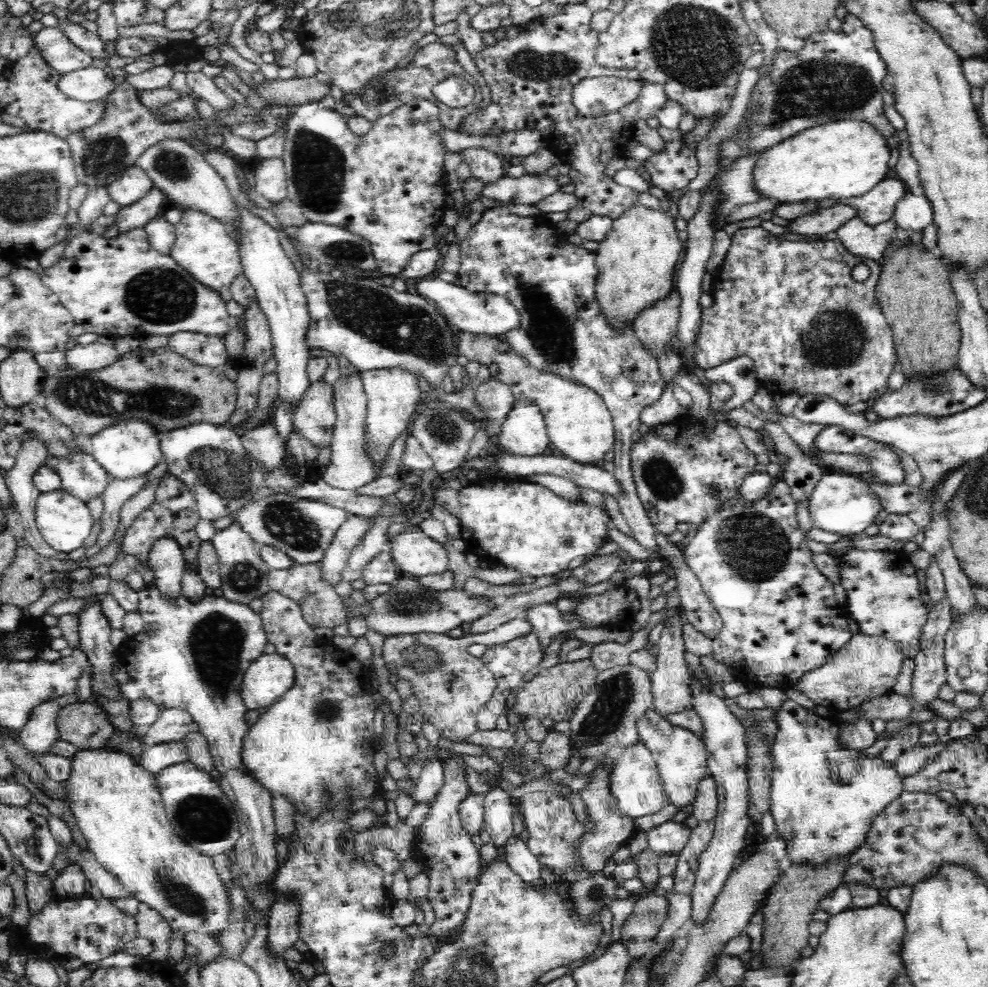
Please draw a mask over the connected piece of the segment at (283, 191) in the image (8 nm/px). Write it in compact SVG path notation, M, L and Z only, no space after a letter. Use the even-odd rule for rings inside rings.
M264 159L255 168L255 190L271 203L287 198L287 178L283 159Z

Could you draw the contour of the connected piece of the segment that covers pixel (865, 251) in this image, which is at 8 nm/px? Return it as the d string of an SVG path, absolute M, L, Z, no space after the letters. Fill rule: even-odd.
M856 216L838 227L833 237L842 241L846 250L854 256L880 262L886 248L895 238L896 226L893 219L876 226L868 226Z

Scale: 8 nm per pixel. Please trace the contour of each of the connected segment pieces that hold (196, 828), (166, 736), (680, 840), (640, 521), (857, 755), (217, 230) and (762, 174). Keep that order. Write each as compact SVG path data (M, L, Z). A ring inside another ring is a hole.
M188 760L167 766L158 772L156 780L173 830L186 845L211 857L234 849L241 834L234 805L210 773Z
M166 708L160 711L158 720L148 727L141 740L146 746L164 742L183 741L190 734L190 722L193 718L186 710Z
M670 819L647 833L648 846L660 854L680 854L688 844L692 829Z
M508 207L485 208L484 216L476 225L472 225L465 239L460 243L461 265L456 284L463 286L470 292L487 292L505 296L510 304L513 304L521 316L518 328L513 328L497 338L505 339L512 346L514 352L526 359L536 370L549 371L550 374L560 374L562 378L570 382L578 382L590 387L598 396L603 398L604 404L608 407L613 418L614 432L614 453L613 463L615 469L612 472L614 480L622 485L622 494L616 498L621 513L627 520L633 531L633 538L650 552L652 557L657 557L668 562L675 573L678 581L676 589L680 594L680 607L684 610L686 623L692 625L698 633L712 640L719 634L723 626L722 618L711 606L710 598L702 589L701 583L688 565L682 547L668 541L666 535L658 533L654 523L647 515L638 496L631 471L630 449L634 444L632 433L637 430L641 423L641 412L646 406L652 405L654 401L664 394L664 382L658 372L658 362L654 355L642 346L641 339L637 337L632 322L624 322L622 327L614 330L609 327L608 316L601 310L596 295L596 282L598 269L595 265L596 251L583 248L582 245L574 245L567 239L567 235L558 232L553 224L549 223L546 217L537 216L516 216L509 211Z
M788 699L774 710L778 729L772 747L774 770L771 774L769 811L776 824L775 829L780 835L786 835L788 840L787 860L791 864L823 864L827 859L856 853L867 840L874 818L905 791L902 777L882 757L868 757L865 751L838 748L838 724L829 717L818 715Z
M186 209L180 222L175 225L175 241L169 255L194 280L212 290L217 290L218 294L228 302L231 300L231 286L234 279L242 276L243 266L239 245L226 229L226 225L210 215L202 211Z
M854 120L826 122L760 153L754 164L754 187L760 198L773 198L779 205L824 198L846 201L888 177L890 155L886 138L874 126Z

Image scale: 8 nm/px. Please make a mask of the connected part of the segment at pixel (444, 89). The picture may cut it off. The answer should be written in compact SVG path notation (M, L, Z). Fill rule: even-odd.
M451 76L436 84L432 93L441 106L451 108L467 106L475 98L474 86L459 76Z

